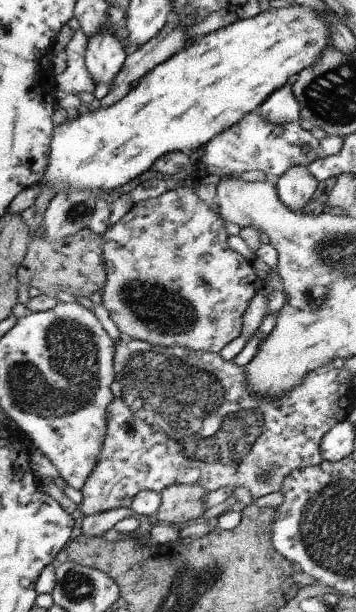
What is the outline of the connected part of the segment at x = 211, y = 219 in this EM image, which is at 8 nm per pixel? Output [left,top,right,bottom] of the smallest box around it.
[100,187,265,353]

